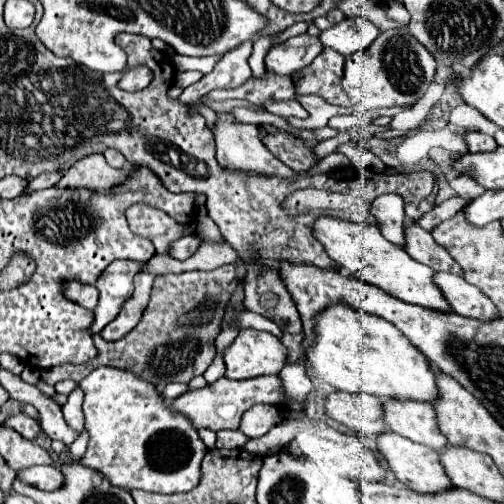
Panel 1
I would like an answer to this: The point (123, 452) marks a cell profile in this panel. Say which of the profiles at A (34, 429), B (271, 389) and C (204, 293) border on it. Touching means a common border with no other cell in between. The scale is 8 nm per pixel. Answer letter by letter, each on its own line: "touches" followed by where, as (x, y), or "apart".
A: apart
B: touches (183, 414)
C: touches (125, 370)

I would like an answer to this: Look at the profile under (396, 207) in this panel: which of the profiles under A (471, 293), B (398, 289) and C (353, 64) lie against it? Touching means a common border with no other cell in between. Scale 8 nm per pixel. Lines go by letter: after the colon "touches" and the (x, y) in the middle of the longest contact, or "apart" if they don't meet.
A: apart
B: touches (389, 240)
C: apart

